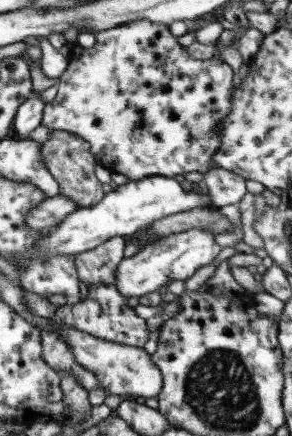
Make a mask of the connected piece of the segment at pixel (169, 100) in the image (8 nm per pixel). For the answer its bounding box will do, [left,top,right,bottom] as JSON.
[40,19,237,181]

